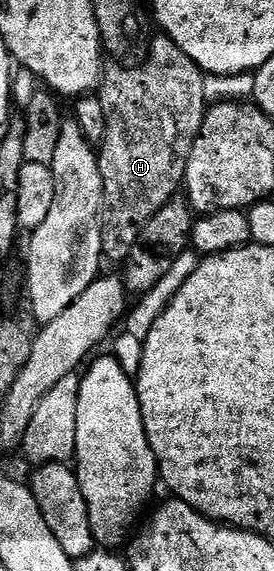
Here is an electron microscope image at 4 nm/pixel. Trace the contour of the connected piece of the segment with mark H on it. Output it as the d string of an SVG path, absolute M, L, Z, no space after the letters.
M159 38L151 40L150 54L143 63L109 66L102 76L102 86L98 91L106 115L106 135L99 152L106 208L104 259L113 259L120 264L136 250L148 222L177 198L206 114L205 72L190 57L186 57L182 49L178 49L174 40Z

